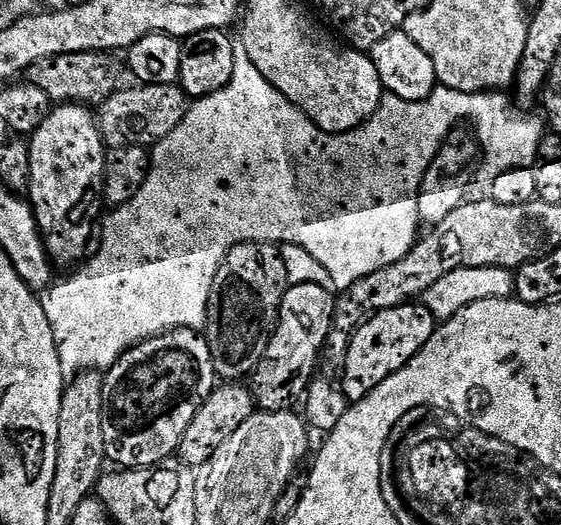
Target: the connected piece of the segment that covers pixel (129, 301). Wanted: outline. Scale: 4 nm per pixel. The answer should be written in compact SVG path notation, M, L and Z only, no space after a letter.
M241 37L234 39L232 53L236 57L236 65L232 65L232 81L220 93L212 93L207 99L199 99L191 102L186 108L186 115L164 137L152 151L152 162L150 172L136 197L128 201L123 207L115 207L109 213L106 224L101 224L100 239L102 235L102 244L89 256L85 265L79 266L77 270L67 279L62 279L53 284L50 290L41 296L44 317L48 317L48 325L52 325L52 337L56 341L56 349L60 353L60 365L62 372L68 377L81 375L84 371L97 371L105 373L116 365L116 361L125 351L131 351L136 344L143 343L145 339L155 339L158 335L163 335L166 331L196 331L201 332L205 328L208 317L208 301L216 281L216 273L220 273L220 265L225 261L226 255L236 245L241 243L272 243L275 245L298 245L306 249L332 275L332 281L335 282L339 292L346 291L356 281L368 277L385 267L391 267L392 264L400 261L420 238L420 230L423 226L418 208L418 194L424 173L428 165L436 157L436 153L442 147L451 131L459 126L458 119L471 119L473 130L476 132L476 138L480 144L480 151L483 156L494 159L495 168L498 171L506 171L509 167L525 167L533 164L538 156L538 146L544 137L542 131L543 120L536 116L526 116L524 112L517 111L502 93L475 93L469 95L456 89L448 89L441 85L434 88L434 91L424 101L404 101L400 97L389 93L383 94L380 105L376 113L366 122L361 123L355 131L343 131L341 133L331 133L321 131L308 116L298 110L294 104L288 102L277 89L271 85L252 65L252 57L248 57L248 49L244 49L244 41Z

